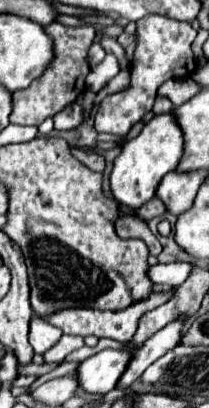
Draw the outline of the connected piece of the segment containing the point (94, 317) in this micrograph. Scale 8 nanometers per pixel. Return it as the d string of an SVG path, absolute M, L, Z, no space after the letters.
M177 288L167 290L167 292L151 292L149 298L141 300L141 302L135 302L133 306L127 306L125 310L117 310L117 312L111 312L111 310L91 310L91 308L65 308L61 312L53 312L53 314L47 314L47 316L37 316L37 318L41 318L41 320L61 328L65 334L77 334L77 336L91 336L93 334L93 336L99 336L99 338L113 338L113 340L119 340L119 342L129 342L133 338L135 330L137 330L139 318L145 312L165 304L167 298L171 298L175 294L175 290Z

